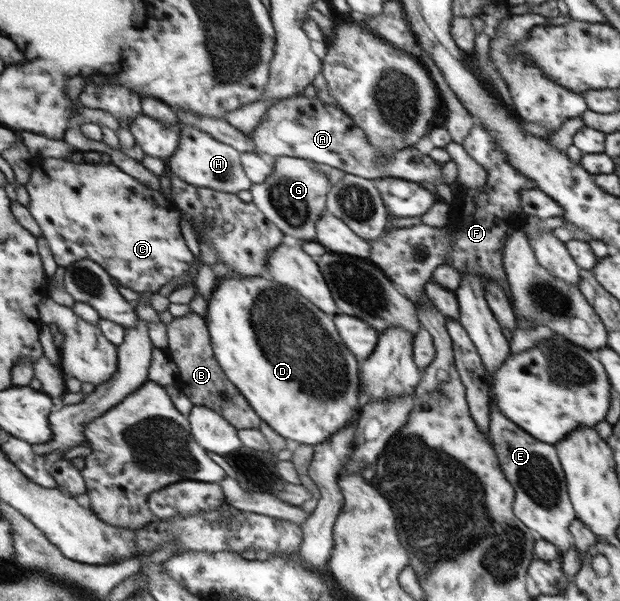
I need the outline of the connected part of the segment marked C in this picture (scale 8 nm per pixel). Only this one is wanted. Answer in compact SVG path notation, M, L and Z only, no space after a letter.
M38 155L29 162L33 172L25 187L31 196L29 210L43 230L43 236L60 266L67 268L72 263L92 259L105 266L122 285L141 293L160 292L162 286L172 284L176 278L190 276L190 270L196 264L196 256L182 234L182 218L177 204L165 198L162 192L149 188L112 162L80 164L60 158L56 158L56 164L48 164L50 160L44 164L40 162L44 162L44 157Z

